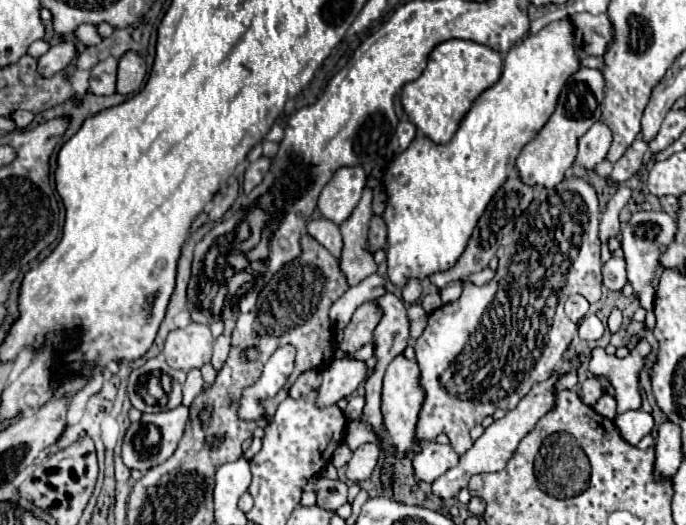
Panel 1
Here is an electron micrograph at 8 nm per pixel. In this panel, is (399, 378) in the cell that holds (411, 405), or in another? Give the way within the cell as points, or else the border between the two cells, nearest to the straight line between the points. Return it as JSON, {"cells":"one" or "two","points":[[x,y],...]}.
{"cells":"one","points":[[413,389]]}

